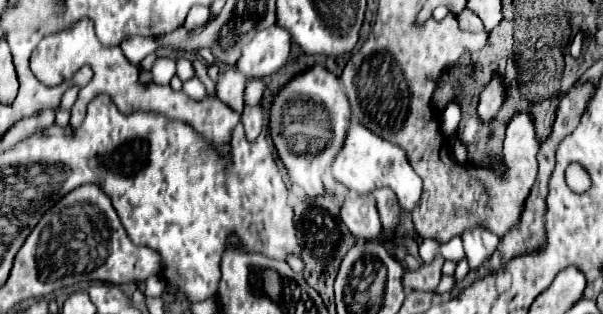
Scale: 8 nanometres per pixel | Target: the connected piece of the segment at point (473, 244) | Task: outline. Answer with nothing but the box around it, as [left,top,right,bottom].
[461,227,499,269]

